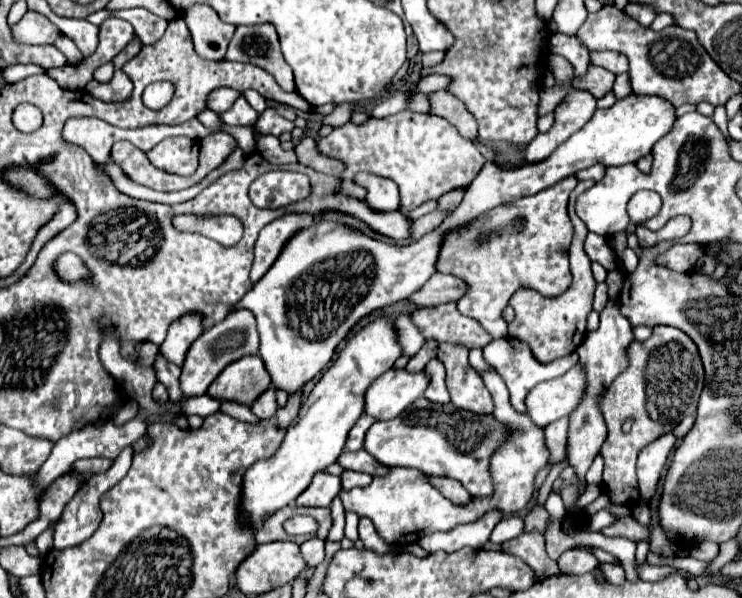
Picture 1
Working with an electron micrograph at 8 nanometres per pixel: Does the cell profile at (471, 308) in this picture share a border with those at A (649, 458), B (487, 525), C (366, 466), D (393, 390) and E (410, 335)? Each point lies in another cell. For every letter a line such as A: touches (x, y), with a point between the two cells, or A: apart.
A: apart
B: apart
C: apart
D: apart
E: apart

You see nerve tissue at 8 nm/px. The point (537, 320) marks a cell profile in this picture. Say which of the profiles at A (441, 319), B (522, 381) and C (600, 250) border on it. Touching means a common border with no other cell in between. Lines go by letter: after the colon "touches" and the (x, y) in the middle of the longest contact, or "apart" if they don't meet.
A: apart
B: touches (534, 354)
C: touches (584, 248)

